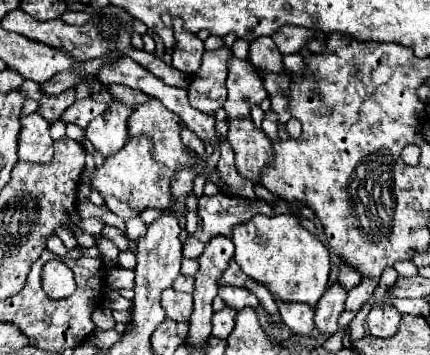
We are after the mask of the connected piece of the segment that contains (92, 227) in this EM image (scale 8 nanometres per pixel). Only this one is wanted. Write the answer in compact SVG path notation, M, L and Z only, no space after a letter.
M89 218L89 220L81 220L77 226L79 226L79 228L83 228L87 234L97 236L97 234L101 234L101 230L103 230L105 222L103 222L103 220L99 220L99 218Z

